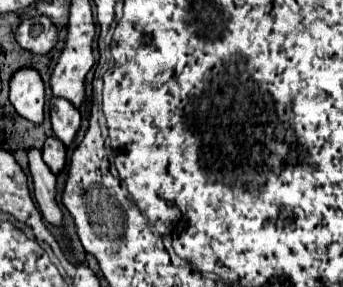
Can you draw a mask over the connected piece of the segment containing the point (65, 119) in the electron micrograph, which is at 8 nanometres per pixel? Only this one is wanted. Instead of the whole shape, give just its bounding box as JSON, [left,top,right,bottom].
[50,97,80,145]

